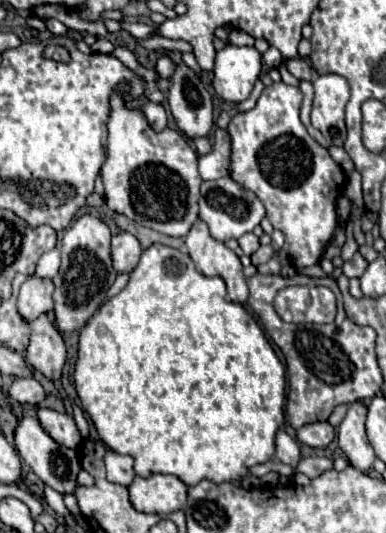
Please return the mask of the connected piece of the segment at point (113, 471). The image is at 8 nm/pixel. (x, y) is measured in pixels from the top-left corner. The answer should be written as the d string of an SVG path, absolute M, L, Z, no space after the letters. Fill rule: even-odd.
M108 450L106 460L108 464L108 480L122 484L122 486L130 486L134 480L134 468L132 468L132 458L130 456L122 456L118 452Z

